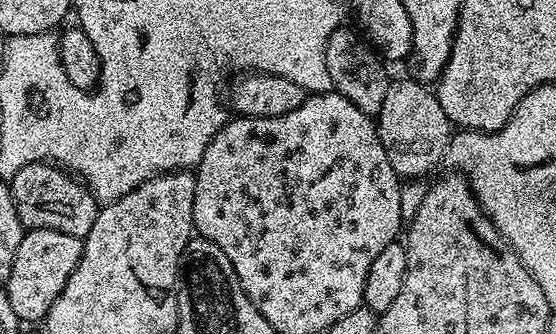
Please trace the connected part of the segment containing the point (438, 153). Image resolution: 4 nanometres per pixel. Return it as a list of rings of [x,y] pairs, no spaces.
[[[407,75],[400,79],[392,80],[389,91],[385,95],[385,104],[381,107],[377,118],[377,128],[381,147],[385,147],[385,155],[389,155],[389,163],[393,163],[393,171],[401,179],[407,177],[423,177],[438,167],[447,156],[447,148],[453,140],[453,126],[449,115],[441,107],[439,98],[434,88],[428,87],[422,81],[416,81],[414,76]]]

